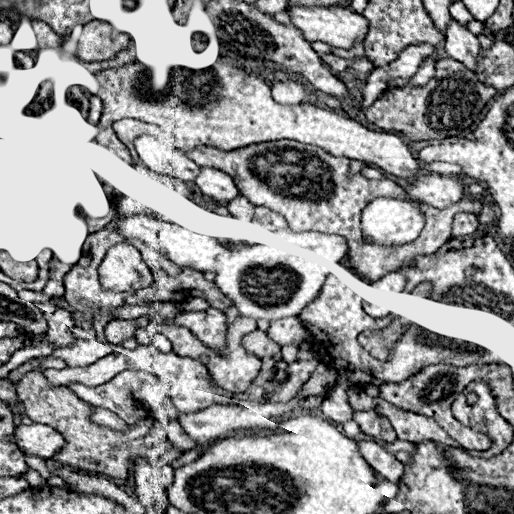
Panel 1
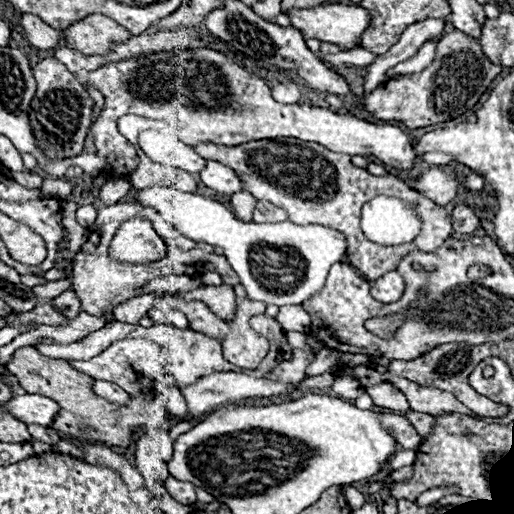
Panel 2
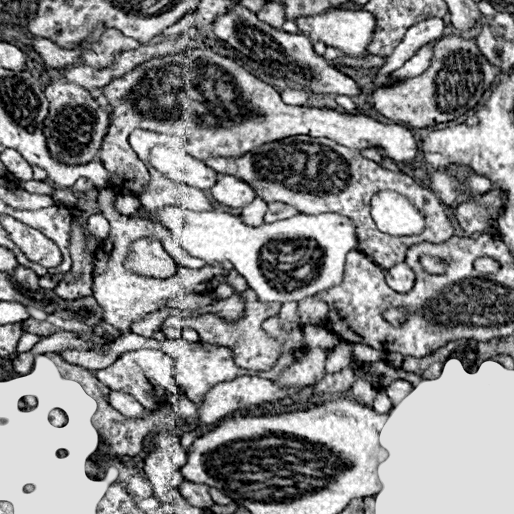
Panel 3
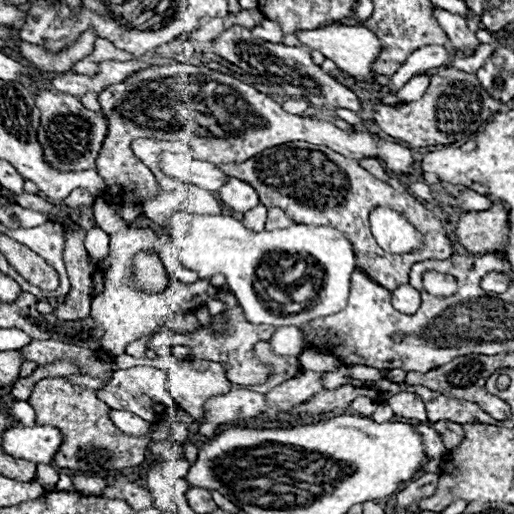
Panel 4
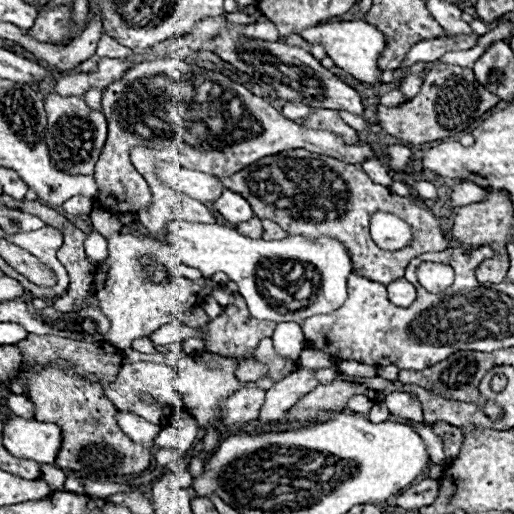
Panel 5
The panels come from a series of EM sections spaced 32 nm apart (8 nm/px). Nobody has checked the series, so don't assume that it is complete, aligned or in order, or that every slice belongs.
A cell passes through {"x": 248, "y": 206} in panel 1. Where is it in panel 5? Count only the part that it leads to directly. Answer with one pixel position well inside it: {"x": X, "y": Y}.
{"x": 253, "y": 228}

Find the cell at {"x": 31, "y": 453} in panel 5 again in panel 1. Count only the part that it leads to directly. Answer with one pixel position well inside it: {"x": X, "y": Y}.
{"x": 39, "y": 440}

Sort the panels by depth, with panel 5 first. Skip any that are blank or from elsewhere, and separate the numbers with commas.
5, 4, 3, 2, 1

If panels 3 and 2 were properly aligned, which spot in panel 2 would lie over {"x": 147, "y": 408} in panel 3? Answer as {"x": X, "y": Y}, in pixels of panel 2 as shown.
{"x": 136, "y": 399}

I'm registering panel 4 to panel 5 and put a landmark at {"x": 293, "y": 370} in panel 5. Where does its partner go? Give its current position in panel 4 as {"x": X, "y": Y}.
{"x": 293, "y": 373}

